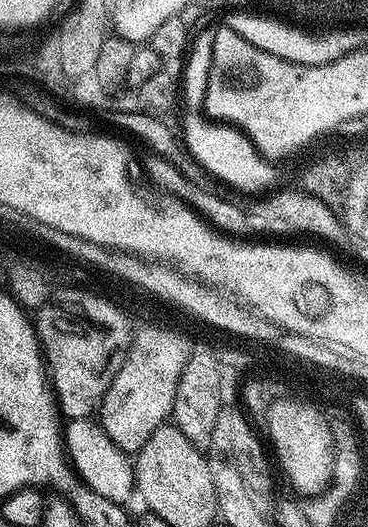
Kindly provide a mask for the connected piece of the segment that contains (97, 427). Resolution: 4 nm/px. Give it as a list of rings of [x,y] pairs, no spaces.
[[[91,418],[67,420],[61,437],[68,461],[79,480],[97,494],[118,504],[126,505],[127,499],[136,491],[133,460],[128,453],[121,451],[116,446],[113,438],[109,438],[109,434],[105,434],[102,424]]]

